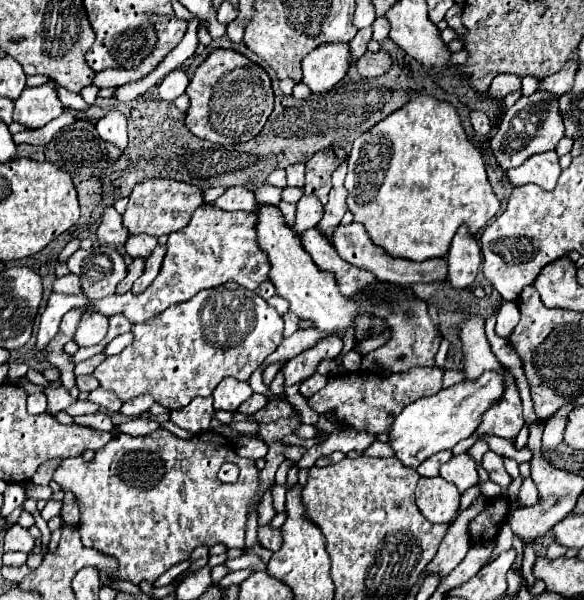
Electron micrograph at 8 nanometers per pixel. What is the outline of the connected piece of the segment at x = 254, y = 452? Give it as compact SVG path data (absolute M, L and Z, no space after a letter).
M241 436L237 440L237 448L239 456L243 458L251 458L251 460L259 460L259 458L265 458L267 454L267 444L261 440L261 438L247 438L247 436Z

